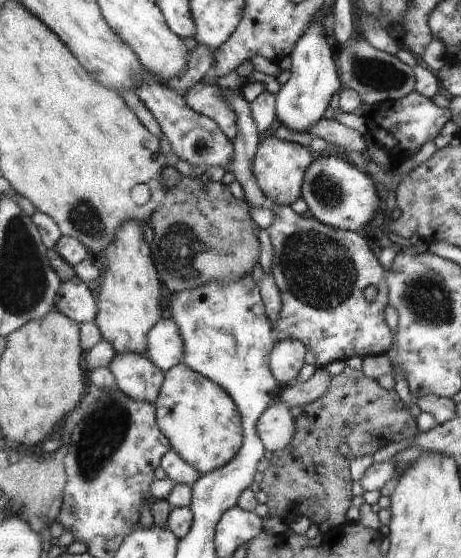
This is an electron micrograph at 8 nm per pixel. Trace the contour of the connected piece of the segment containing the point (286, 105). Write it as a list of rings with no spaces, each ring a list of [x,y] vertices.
[[[314,23],[314,27],[310,27],[305,37],[297,43],[296,49],[289,55],[292,67],[282,79],[281,88],[275,95],[275,114],[276,119],[293,132],[306,134],[312,130],[321,121],[334,93],[340,91],[336,63],[326,38],[322,35],[322,25]]]

